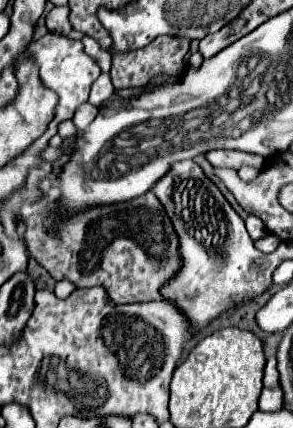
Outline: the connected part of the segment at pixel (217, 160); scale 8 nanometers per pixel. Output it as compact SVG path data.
M213 149L213 151L207 151L205 157L213 167L239 169L241 165L253 165L253 167L261 169L265 165L265 159L259 155L249 155L249 153L231 151L231 149Z

